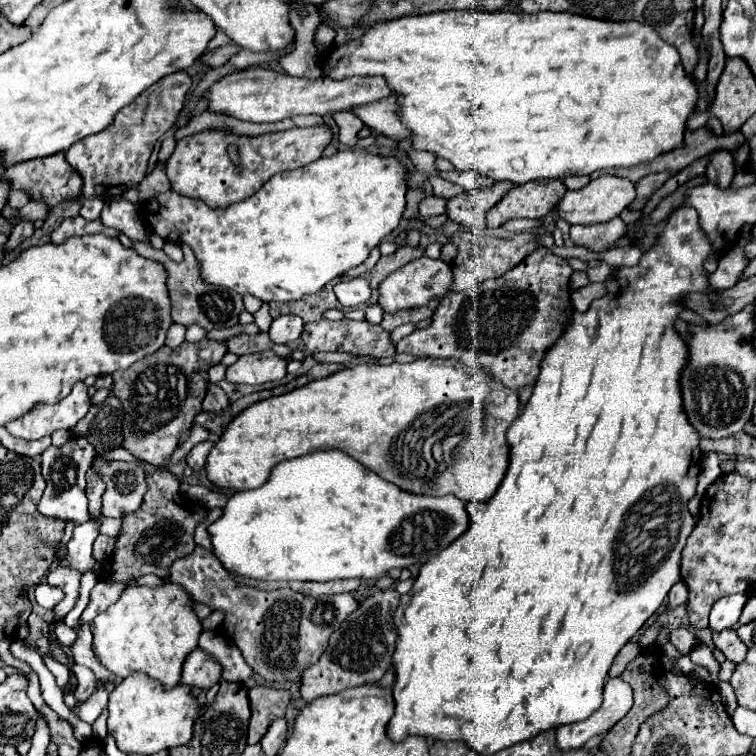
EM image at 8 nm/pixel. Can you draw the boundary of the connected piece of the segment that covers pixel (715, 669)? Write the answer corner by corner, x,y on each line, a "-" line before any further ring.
704,643
702,645
698,645
696,647
696,651
692,651
692,663
696,663
696,665
702,665
702,667
706,667
708,669
708,673
710,673
710,677
712,677
712,683
714,685
718,685
720,683
720,679
718,679
718,673
720,673
720,663
714,659
714,655
712,655
712,649
710,647
706,647

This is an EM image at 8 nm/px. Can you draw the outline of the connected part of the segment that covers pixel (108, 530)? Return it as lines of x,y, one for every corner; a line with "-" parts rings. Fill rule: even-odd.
102,517
100,533
108,535
108,537
116,537
116,535
120,535
120,531
122,531
122,519
106,519
106,517

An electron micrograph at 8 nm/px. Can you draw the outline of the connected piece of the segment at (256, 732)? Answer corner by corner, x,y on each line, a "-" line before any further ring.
256,685
248,689
248,699
252,709
248,725
248,745
254,745
264,737
274,719
284,717
286,707
290,703
290,691
276,689
270,685

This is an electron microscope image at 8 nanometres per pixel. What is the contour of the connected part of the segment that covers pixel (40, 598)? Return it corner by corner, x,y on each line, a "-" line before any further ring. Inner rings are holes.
39,584
35,588
34,595
37,597
37,602
45,607
48,605
48,609
53,608
64,597
61,589
48,584

